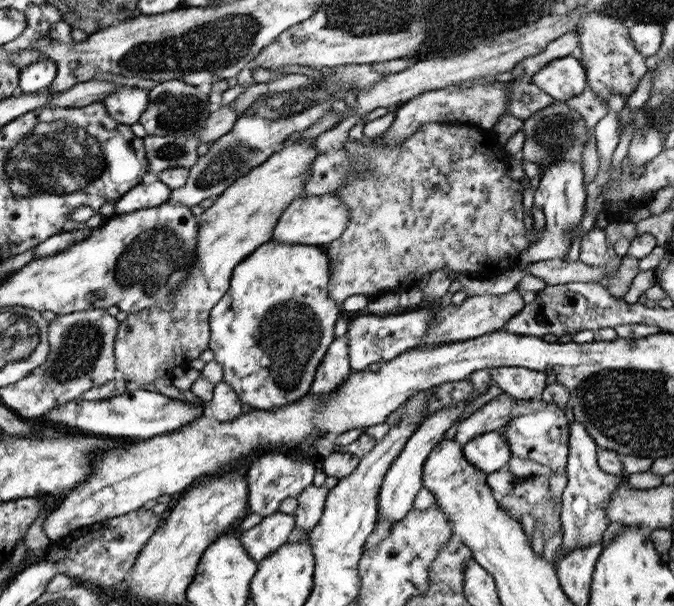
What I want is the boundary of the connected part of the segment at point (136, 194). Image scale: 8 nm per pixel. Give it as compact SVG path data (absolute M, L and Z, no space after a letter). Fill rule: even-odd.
M156 180L151 183L141 183L134 189L124 194L115 203L115 212L117 214L130 214L136 210L144 208L154 208L164 204L170 198L171 188L162 181Z

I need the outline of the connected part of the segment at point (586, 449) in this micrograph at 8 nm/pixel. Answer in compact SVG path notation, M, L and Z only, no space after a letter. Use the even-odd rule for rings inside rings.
M576 420L569 426L568 458L566 473L568 485L562 494L562 508L560 513L561 528L563 528L562 547L564 555L576 549L592 545L602 540L610 520L606 518L606 507L618 486L626 482L621 476L614 476L603 472L596 459L596 441L586 432L586 428Z

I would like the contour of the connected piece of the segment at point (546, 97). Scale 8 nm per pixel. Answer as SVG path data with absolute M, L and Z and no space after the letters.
M512 81L508 84L512 89L508 96L508 114L526 120L538 110L546 108L548 105L556 102L554 97L542 91L534 83L525 83L525 81Z

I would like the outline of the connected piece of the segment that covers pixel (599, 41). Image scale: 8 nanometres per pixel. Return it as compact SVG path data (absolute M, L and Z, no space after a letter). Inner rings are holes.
M593 13L576 22L572 30L576 31L580 41L577 56L586 69L587 86L606 102L612 95L632 95L648 71L646 59L636 50L630 38L629 26L614 17Z

